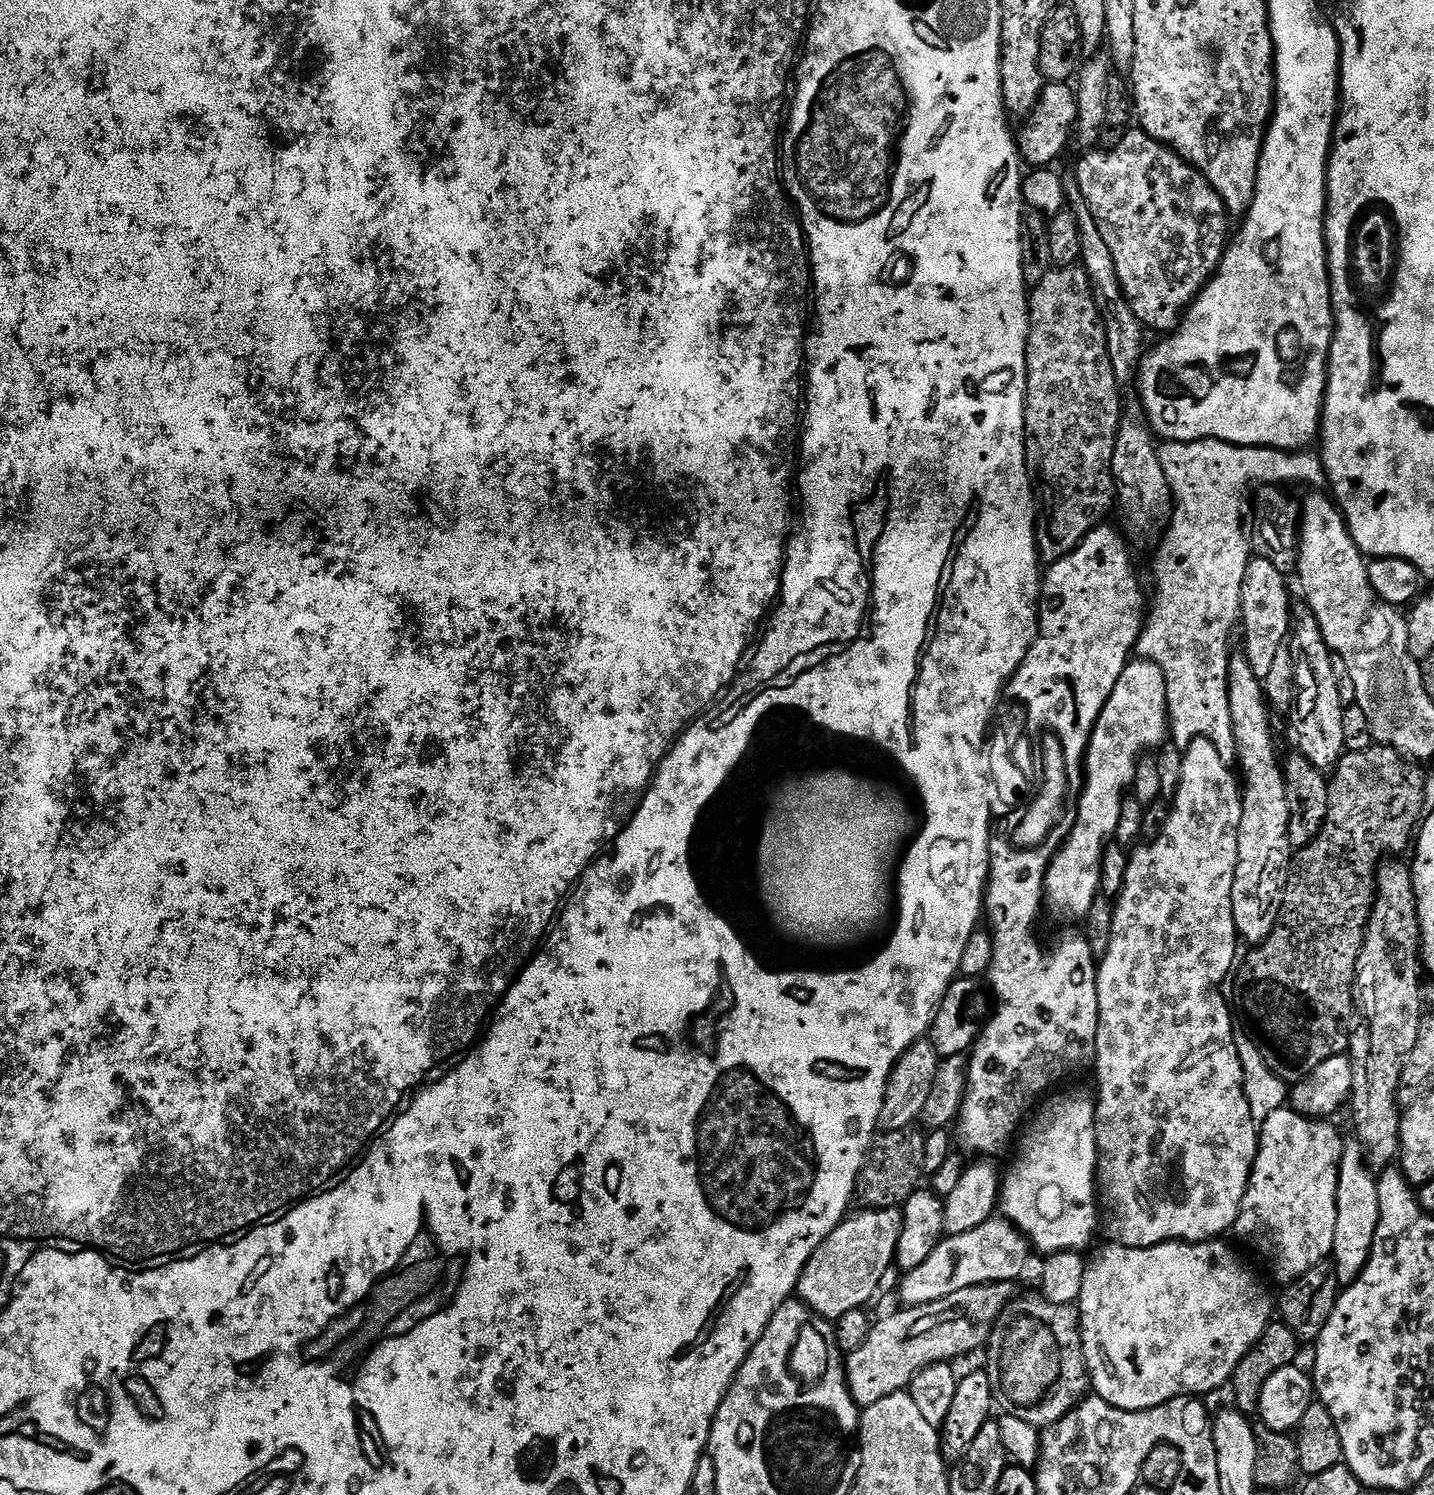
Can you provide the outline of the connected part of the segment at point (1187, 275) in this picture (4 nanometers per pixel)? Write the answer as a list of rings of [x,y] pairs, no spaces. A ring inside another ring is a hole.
[[[1143,130],[1132,131],[1125,131],[1122,142],[1118,142],[1107,150],[1085,151],[1084,157],[1076,164],[1074,178],[1082,190],[1082,198],[1086,198],[1086,206],[1090,206],[1090,214],[1094,214],[1098,234],[1102,234],[1106,246],[1110,246],[1110,255],[1114,258],[1114,270],[1118,270],[1118,282],[1130,302],[1130,310],[1134,310],[1134,314],[1139,318],[1145,329],[1152,331],[1153,328],[1154,331],[1160,332],[1159,334],[1168,334],[1184,319],[1185,312],[1196,301],[1197,294],[1203,290],[1205,284],[1216,273],[1216,267],[1220,264],[1220,259],[1224,257],[1224,250],[1230,243],[1230,228],[1228,232],[1230,217],[1222,198],[1218,198],[1218,194],[1210,186],[1210,182],[1206,182],[1206,178],[1199,170],[1185,162],[1172,148],[1167,148],[1162,142],[1150,138]]]

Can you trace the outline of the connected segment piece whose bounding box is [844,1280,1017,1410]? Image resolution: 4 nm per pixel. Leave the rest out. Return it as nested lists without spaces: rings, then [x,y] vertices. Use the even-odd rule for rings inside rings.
[[[1011,1280],[997,1284],[979,1284],[976,1288],[958,1290],[958,1294],[950,1294],[950,1298],[942,1298],[938,1302],[930,1302],[917,1308],[901,1307],[900,1312],[892,1312],[881,1320],[877,1319],[866,1342],[862,1342],[858,1350],[847,1353],[844,1364],[844,1378],[848,1381],[848,1389],[856,1405],[861,1410],[874,1406],[874,1402],[881,1398],[886,1398],[894,1392],[905,1391],[912,1379],[926,1366],[956,1362],[959,1356],[968,1356],[979,1348],[981,1351],[992,1337],[992,1329],[1000,1321],[1004,1309],[1017,1295],[1016,1287]]]

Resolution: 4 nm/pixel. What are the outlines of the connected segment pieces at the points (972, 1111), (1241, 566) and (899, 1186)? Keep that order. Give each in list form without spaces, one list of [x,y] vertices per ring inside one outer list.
[[[1065,815],[1043,844],[1036,848],[1018,848],[1009,841],[1008,845],[999,834],[993,835],[988,841],[990,862],[988,889],[984,892],[984,912],[986,928],[992,933],[994,942],[994,962],[990,962],[986,984],[994,997],[994,1011],[989,1015],[987,1024],[981,1028],[980,1037],[972,1045],[968,1056],[968,1085],[958,1115],[958,1144],[965,1148],[965,1153],[980,1152],[976,1154],[984,1158],[995,1157],[995,1152],[1002,1151],[1011,1142],[1012,1135],[1014,1140],[1021,1131],[1025,1123],[1024,1115],[1033,1111],[1032,1103],[1051,1084],[1058,1083],[1071,1072],[1080,1072],[1083,1068],[1091,1069],[1096,1058],[1100,1017],[1096,985],[1098,958],[1090,950],[1088,937],[1080,930],[1068,932],[1049,952],[1040,945],[1040,940],[1036,937],[1040,908],[1042,912],[1046,904],[1044,879],[1048,867],[1056,851],[1067,840],[1075,821],[1075,815]]]
[[[1170,440],[1161,443],[1159,450],[1162,470],[1172,488],[1174,507],[1172,519],[1163,533],[1164,545],[1156,556],[1156,605],[1153,608],[1151,605],[1144,627],[1140,630],[1138,652],[1141,657],[1153,660],[1164,675],[1171,739],[1180,746],[1200,736],[1228,742],[1232,738],[1232,723],[1221,710],[1228,707],[1228,657],[1234,651],[1232,631],[1235,628],[1237,631],[1242,620],[1242,582],[1246,578],[1246,566],[1250,559],[1244,495],[1248,487],[1250,492],[1253,486],[1312,484],[1308,486],[1323,489],[1326,484],[1324,462],[1312,450],[1281,452],[1279,448],[1255,448],[1228,444],[1225,440]]]
[[[913,1126],[883,1133],[873,1143],[864,1169],[856,1179],[855,1199],[861,1200],[865,1209],[900,1208],[917,1192],[921,1187],[920,1176],[925,1175],[924,1137],[925,1133],[919,1127]]]

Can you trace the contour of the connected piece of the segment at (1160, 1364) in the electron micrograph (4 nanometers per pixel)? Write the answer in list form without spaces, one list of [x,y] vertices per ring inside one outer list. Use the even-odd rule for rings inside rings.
[[[1223,1239],[1204,1240],[1200,1244],[1190,1244],[1178,1240],[1170,1240],[1166,1244],[1155,1244],[1152,1248],[1128,1248],[1124,1244],[1109,1243],[1093,1260],[1087,1261],[1082,1278],[1082,1294],[1078,1301],[1080,1314],[1080,1337],[1082,1350],[1088,1367],[1090,1388],[1110,1406],[1121,1408],[1124,1412],[1145,1412],[1151,1408],[1162,1406],[1167,1400],[1176,1396],[1190,1396],[1213,1392],[1216,1388],[1225,1387],[1231,1381],[1238,1362],[1262,1338],[1268,1325],[1274,1320],[1274,1300],[1264,1293],[1256,1276],[1236,1257],[1236,1252]]]

